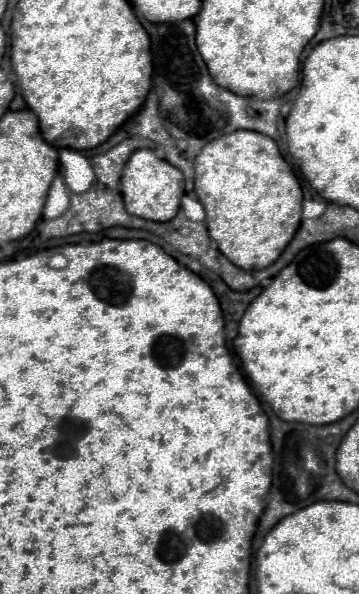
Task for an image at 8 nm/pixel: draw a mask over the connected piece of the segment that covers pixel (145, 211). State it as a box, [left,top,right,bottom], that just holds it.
[120,148,184,222]

